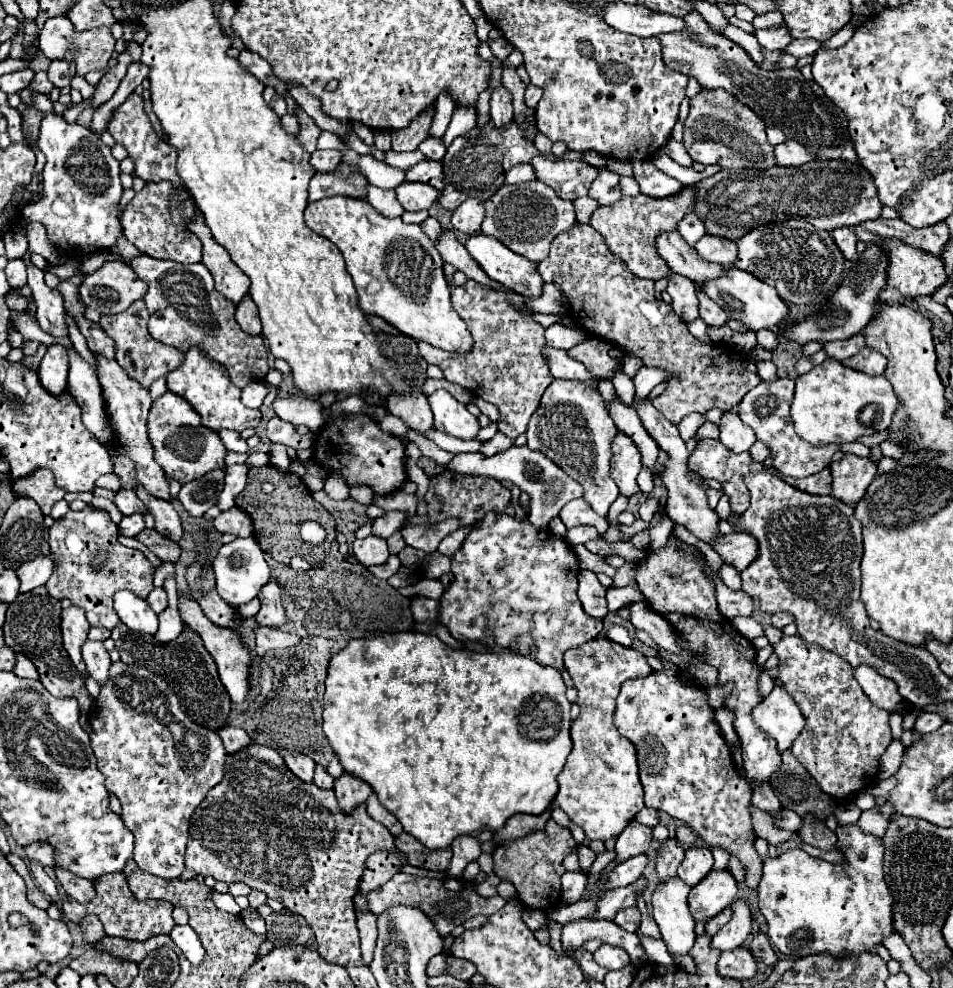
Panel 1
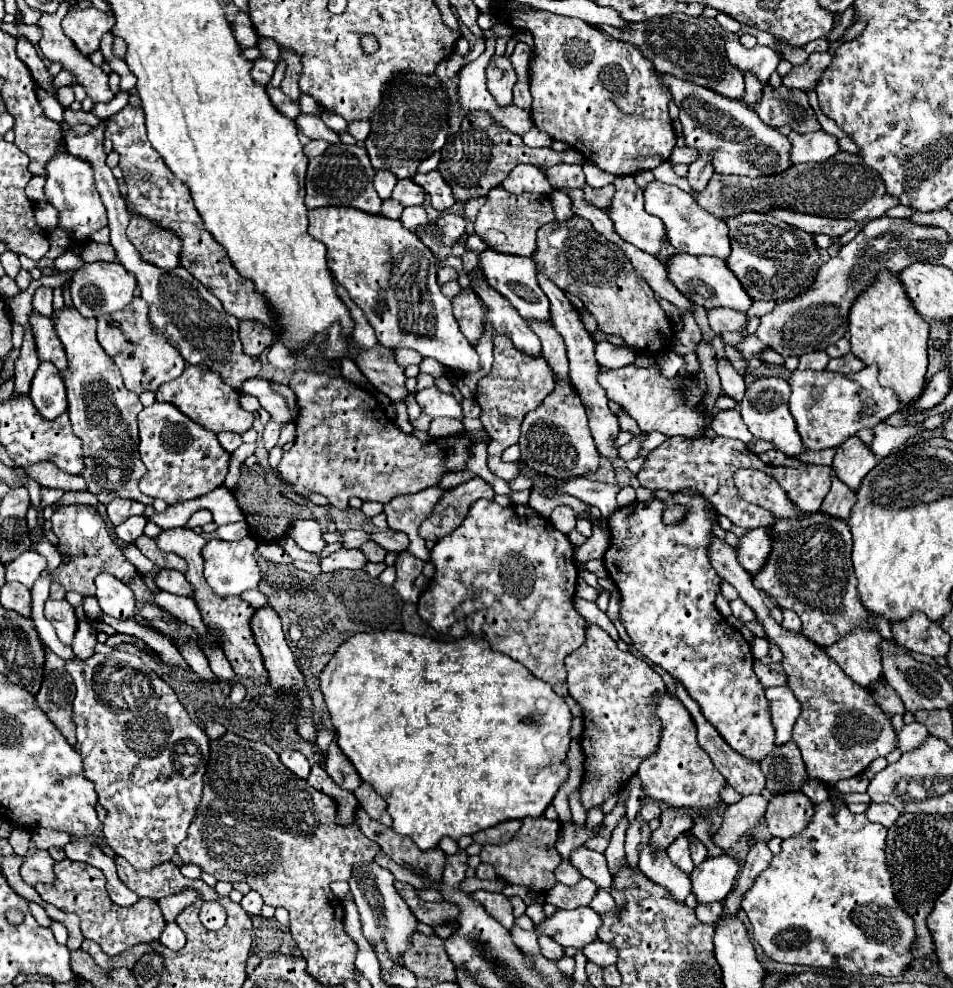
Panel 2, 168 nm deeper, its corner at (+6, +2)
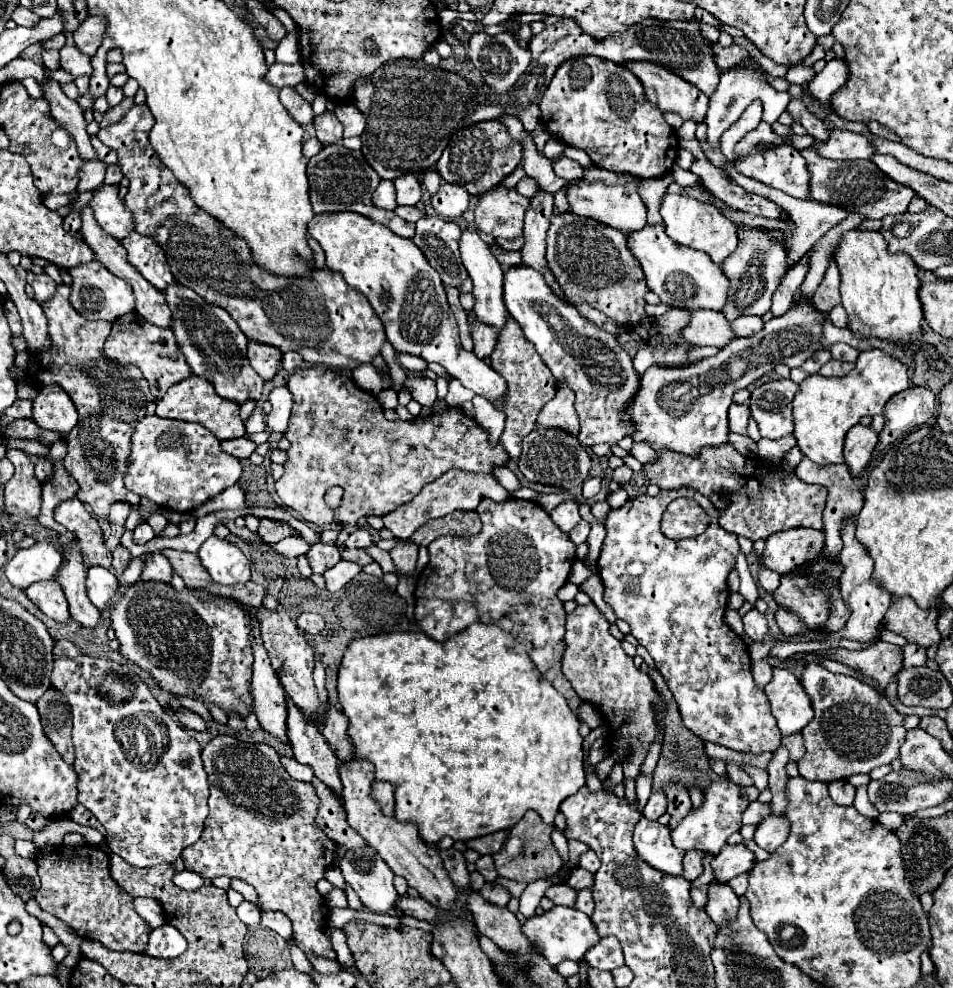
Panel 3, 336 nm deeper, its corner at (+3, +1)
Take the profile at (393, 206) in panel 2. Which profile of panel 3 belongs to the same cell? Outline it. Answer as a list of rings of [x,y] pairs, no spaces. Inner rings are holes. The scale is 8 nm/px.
[[[397,207],[395,213],[409,223],[417,223],[421,217],[425,217],[425,211],[419,211],[417,207]]]

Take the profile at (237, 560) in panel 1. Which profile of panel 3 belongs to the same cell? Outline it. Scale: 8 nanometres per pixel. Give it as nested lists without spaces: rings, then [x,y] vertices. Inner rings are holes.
[[[211,535],[199,547],[197,553],[215,583],[235,585],[235,583],[247,583],[251,577],[251,567],[247,557],[241,553],[239,547],[235,547],[227,539]]]

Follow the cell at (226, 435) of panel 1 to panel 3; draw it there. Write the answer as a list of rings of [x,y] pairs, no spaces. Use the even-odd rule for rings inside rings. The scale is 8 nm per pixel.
[[[237,437],[237,439],[221,441],[221,447],[223,447],[225,453],[229,453],[237,459],[247,459],[257,449],[257,445],[249,437]]]

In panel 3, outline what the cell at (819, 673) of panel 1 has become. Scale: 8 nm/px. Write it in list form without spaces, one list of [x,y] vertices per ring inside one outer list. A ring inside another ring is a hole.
[[[815,663],[803,669],[801,683],[815,709],[815,717],[801,731],[807,749],[797,763],[801,777],[831,783],[889,765],[899,755],[907,729],[903,727],[903,715],[895,711],[885,695],[879,695],[875,689],[853,677],[835,675]],[[855,707],[861,707],[861,715],[855,713]]]

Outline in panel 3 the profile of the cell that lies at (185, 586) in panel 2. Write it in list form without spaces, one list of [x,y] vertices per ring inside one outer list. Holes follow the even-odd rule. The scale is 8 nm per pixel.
[[[147,553],[143,563],[145,565],[143,565],[141,579],[145,579],[145,581],[163,581],[163,583],[171,581],[173,567],[169,565],[169,561],[163,553]]]

